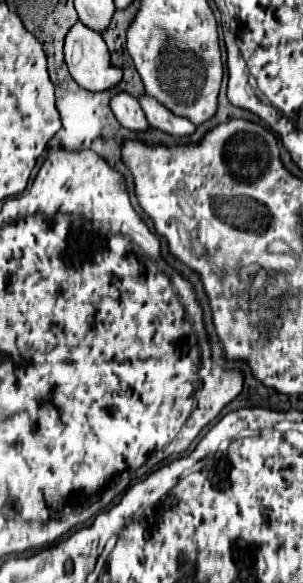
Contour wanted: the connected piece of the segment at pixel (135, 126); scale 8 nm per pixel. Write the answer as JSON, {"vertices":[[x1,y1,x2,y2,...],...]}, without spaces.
{"vertices":[[115,92,113,100,111,100,111,108,113,108,113,114,117,116,119,124,125,126,127,130,147,132,151,128,139,102,133,96,129,96,127,92]]}

